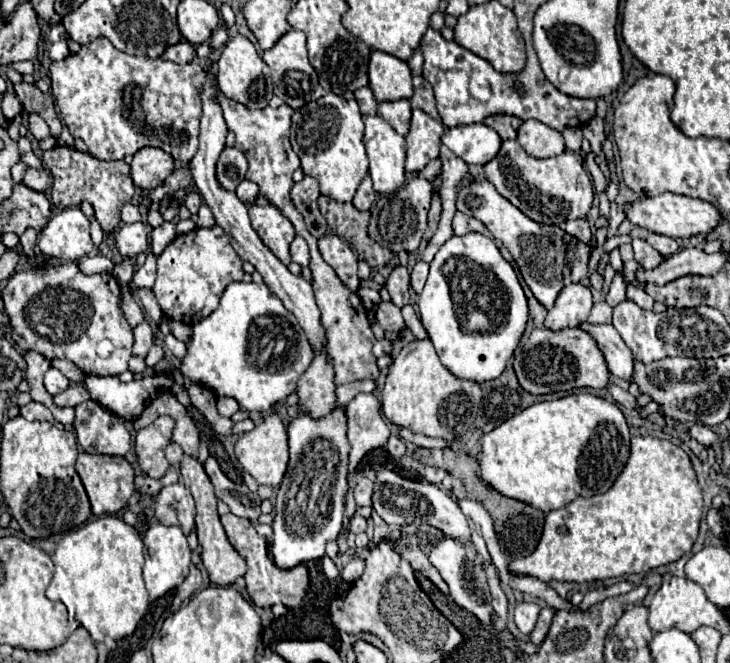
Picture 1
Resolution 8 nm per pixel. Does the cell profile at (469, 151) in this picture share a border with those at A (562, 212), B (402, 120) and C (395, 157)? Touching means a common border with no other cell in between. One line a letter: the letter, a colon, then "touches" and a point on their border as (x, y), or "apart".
A: touches (493, 156)
B: apart
C: apart

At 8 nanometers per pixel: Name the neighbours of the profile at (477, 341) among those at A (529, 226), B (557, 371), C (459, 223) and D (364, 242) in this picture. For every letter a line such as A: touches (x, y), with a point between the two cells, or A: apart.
A: touches (495, 242)
B: touches (516, 349)
C: touches (476, 232)
D: apart

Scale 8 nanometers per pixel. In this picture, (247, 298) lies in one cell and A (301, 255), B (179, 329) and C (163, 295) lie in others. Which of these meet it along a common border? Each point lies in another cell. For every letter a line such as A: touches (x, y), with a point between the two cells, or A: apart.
A: apart
B: touches (191, 335)
C: touches (219, 302)

